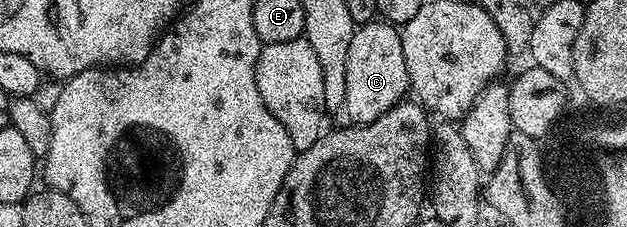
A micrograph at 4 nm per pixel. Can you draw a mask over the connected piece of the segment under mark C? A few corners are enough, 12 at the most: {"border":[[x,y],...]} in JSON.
{"border":[[354,27],[343,115],[353,126],[410,91],[400,31]]}

